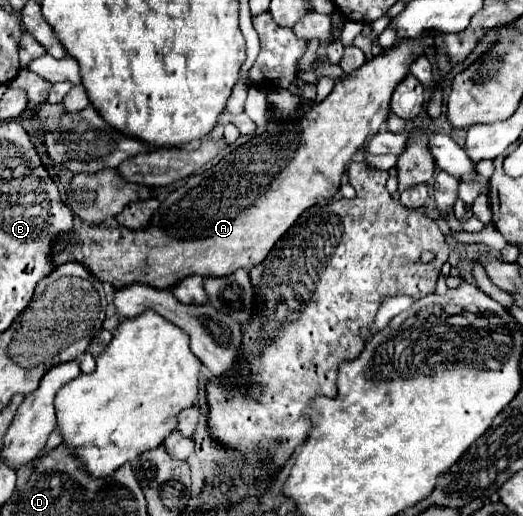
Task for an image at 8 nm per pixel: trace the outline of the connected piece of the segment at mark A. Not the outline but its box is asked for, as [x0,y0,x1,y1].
[53,35,433,289]

